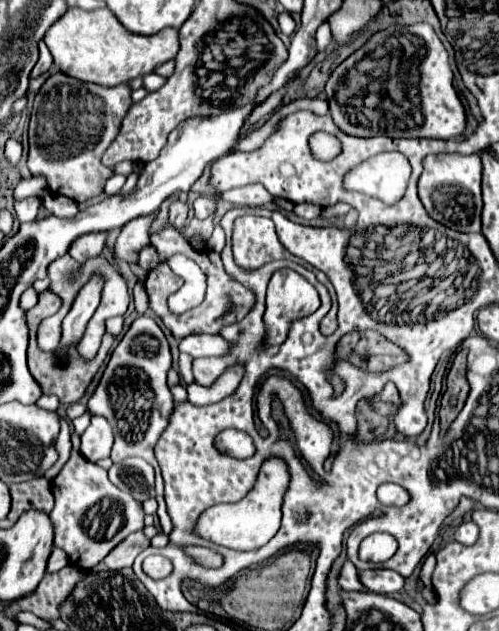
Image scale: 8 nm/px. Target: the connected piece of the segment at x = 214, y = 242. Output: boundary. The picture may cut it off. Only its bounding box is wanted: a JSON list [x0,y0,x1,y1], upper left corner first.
[208,224,226,252]

